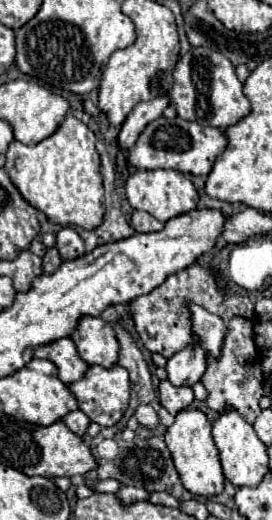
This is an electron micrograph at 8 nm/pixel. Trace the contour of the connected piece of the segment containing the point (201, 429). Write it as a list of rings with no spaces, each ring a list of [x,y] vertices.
[[[181,410],[175,416],[175,422],[167,428],[165,432],[165,442],[171,452],[173,464],[179,472],[179,478],[183,486],[193,494],[193,496],[205,496],[213,498],[223,492],[223,470],[219,464],[219,454],[211,438],[211,424],[207,422],[205,414],[201,410]]]

